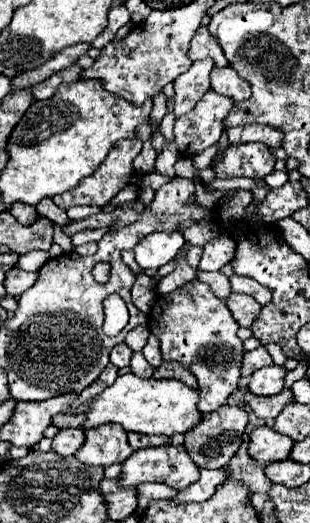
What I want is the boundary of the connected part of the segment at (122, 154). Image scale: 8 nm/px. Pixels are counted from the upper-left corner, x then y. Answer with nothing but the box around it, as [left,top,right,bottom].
[54,138,142,210]

